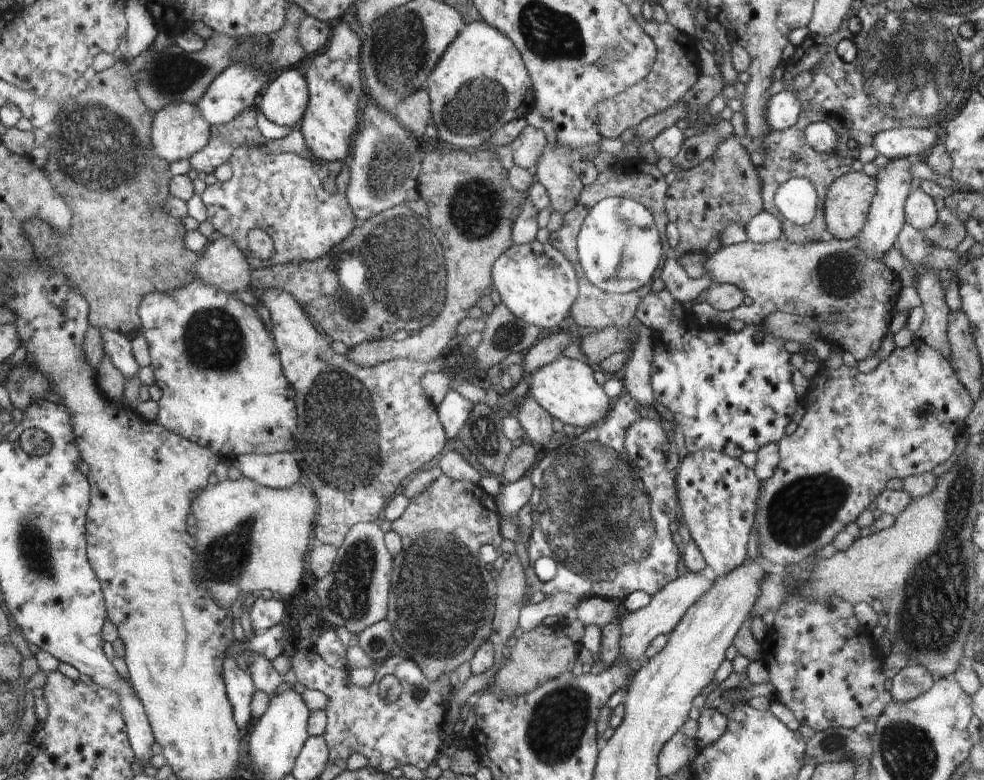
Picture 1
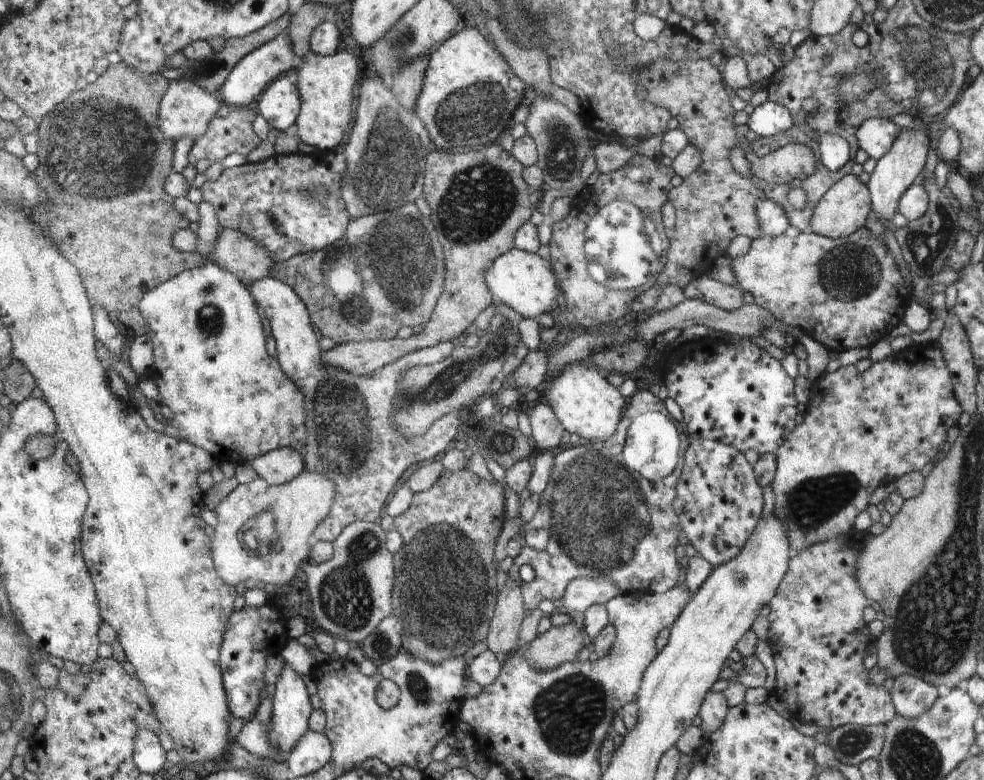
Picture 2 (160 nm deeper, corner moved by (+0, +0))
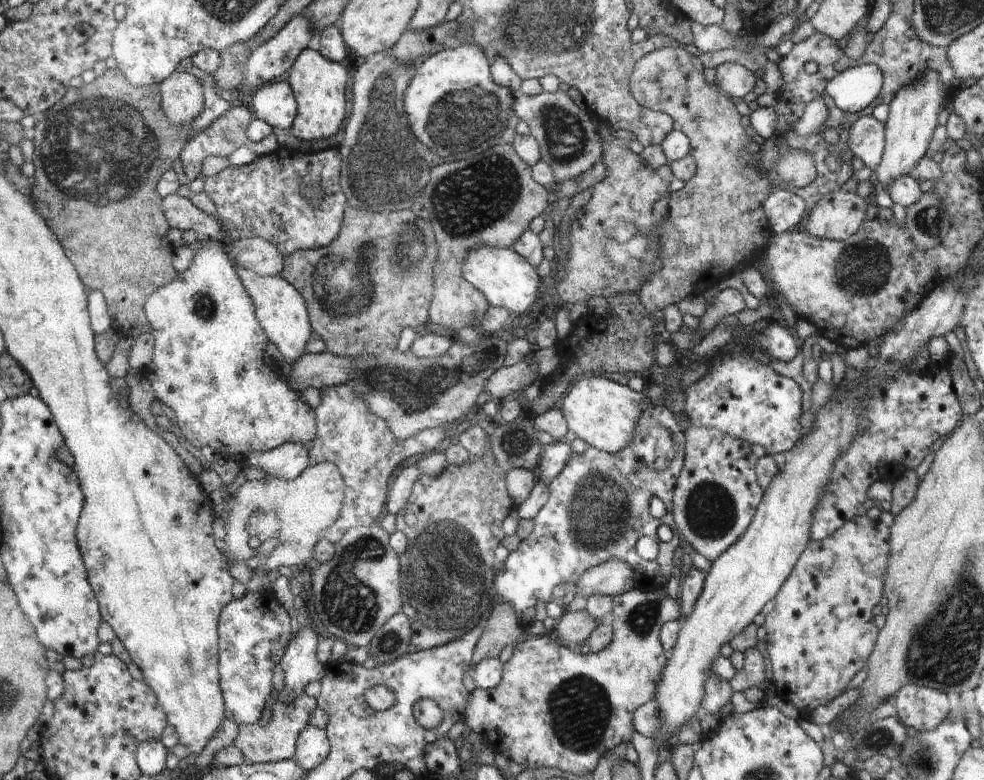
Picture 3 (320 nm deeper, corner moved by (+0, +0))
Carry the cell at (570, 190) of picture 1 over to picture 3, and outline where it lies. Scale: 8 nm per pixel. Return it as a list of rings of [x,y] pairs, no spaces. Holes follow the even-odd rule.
[[[518,89],[514,91],[513,109],[514,115],[529,126],[531,135],[538,141],[541,160],[552,167],[557,186],[584,175],[593,163],[601,160],[601,133],[594,126],[590,113],[580,110],[567,92],[543,90],[540,94],[528,96]]]

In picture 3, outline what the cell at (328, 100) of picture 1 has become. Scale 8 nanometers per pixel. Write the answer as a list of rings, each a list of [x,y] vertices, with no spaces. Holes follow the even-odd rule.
[[[305,49],[296,60],[288,75],[290,88],[296,94],[297,118],[288,134],[300,140],[318,140],[336,134],[346,112],[344,112],[344,88],[348,82],[348,72],[342,64],[331,61],[322,53]]]

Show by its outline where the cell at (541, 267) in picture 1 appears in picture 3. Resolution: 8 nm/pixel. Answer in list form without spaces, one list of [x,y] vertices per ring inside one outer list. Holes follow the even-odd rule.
[[[476,245],[466,251],[463,264],[465,279],[485,296],[489,305],[505,308],[527,318],[528,310],[531,310],[532,315],[532,304],[536,296],[539,296],[540,278],[534,266],[521,253],[517,253],[513,248]]]

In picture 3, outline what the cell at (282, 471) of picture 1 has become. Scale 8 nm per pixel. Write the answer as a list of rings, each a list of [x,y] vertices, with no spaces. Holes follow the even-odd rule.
[[[288,442],[281,444],[280,447],[274,448],[266,452],[253,452],[247,456],[247,466],[252,465],[260,470],[267,472],[267,478],[281,478],[284,480],[296,479],[302,472],[305,472],[310,466],[309,450],[306,449],[304,443]]]

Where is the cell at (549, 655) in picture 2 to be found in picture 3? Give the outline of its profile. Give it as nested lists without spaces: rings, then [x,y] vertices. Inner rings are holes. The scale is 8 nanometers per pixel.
[[[586,609],[581,611],[565,610],[557,620],[554,630],[556,639],[563,645],[572,646],[572,642],[582,642],[590,636],[590,632],[602,624],[600,619],[595,619]]]

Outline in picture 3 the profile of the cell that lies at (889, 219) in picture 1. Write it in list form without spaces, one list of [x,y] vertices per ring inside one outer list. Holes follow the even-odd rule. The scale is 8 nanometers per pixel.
[[[926,69],[918,80],[913,80],[897,92],[896,98],[889,104],[885,158],[873,173],[873,183],[882,183],[887,190],[887,186],[893,183],[894,179],[912,173],[916,163],[926,154],[928,142],[932,140],[932,132],[939,125],[936,116],[940,112],[940,104],[944,98],[942,94],[944,94],[944,82],[934,69]]]

